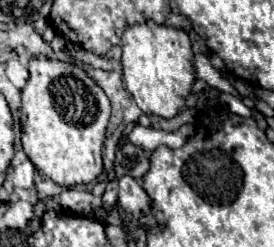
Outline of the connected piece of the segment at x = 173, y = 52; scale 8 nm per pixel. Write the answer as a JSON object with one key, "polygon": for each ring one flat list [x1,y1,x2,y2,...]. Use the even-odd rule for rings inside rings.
{"polygon":[[148,20,144,24,126,26,120,46,124,84,138,108,150,116,162,118,174,118,182,112,194,82,194,54,188,34,180,28,170,28]]}

